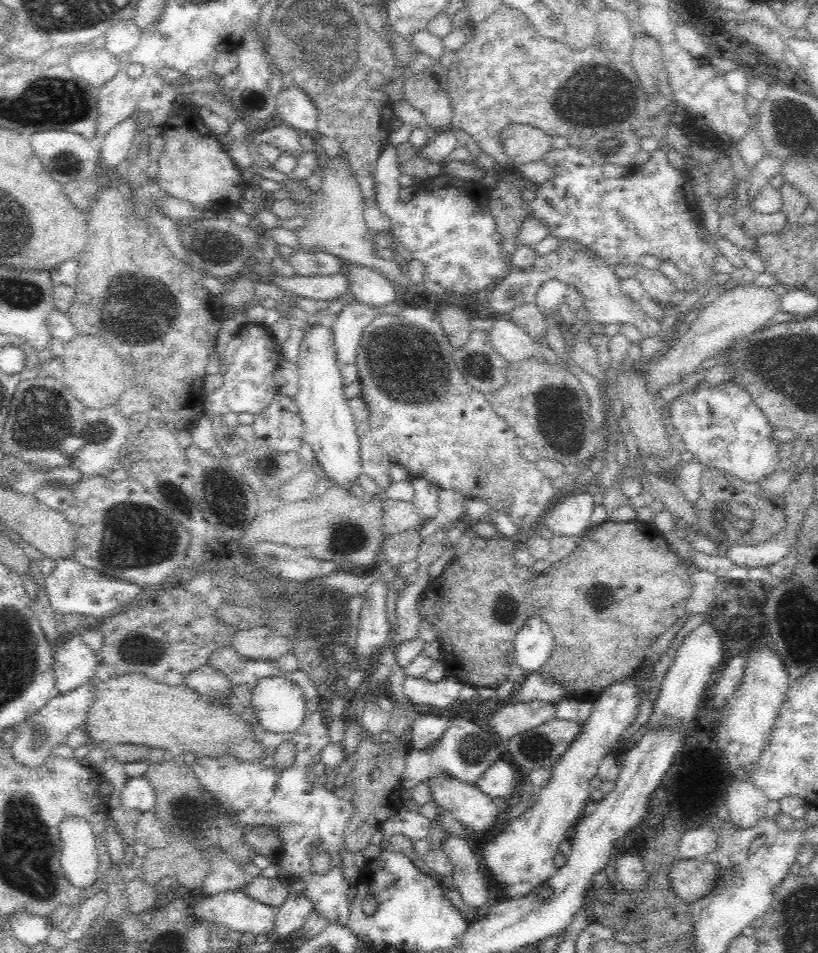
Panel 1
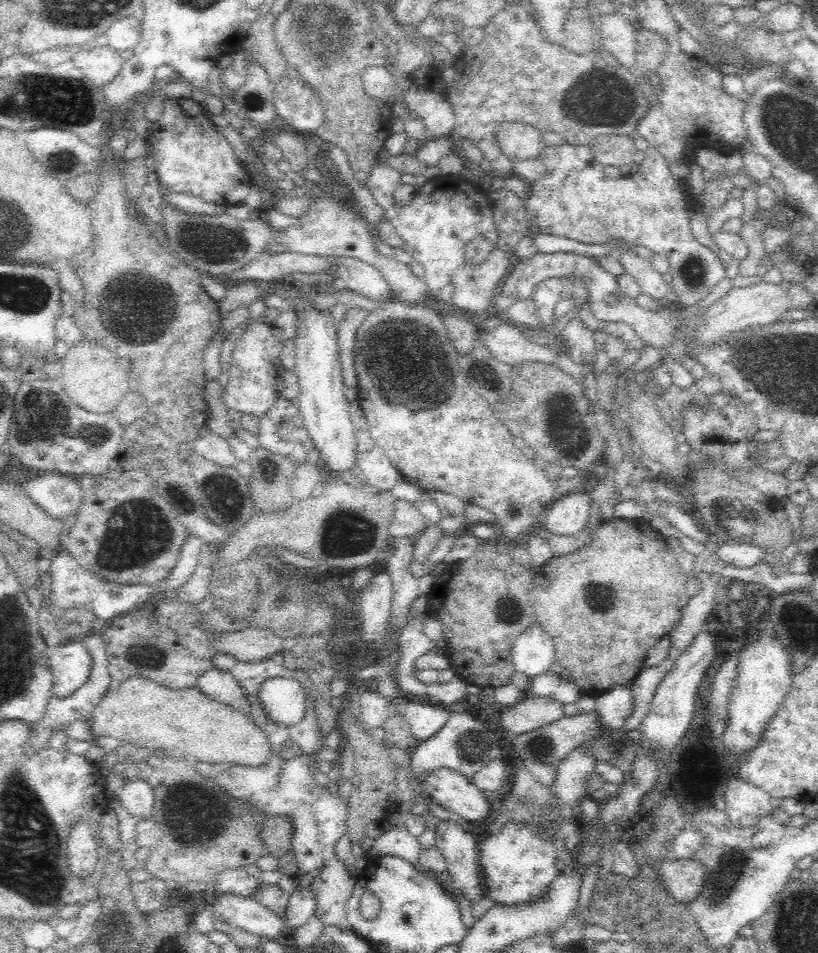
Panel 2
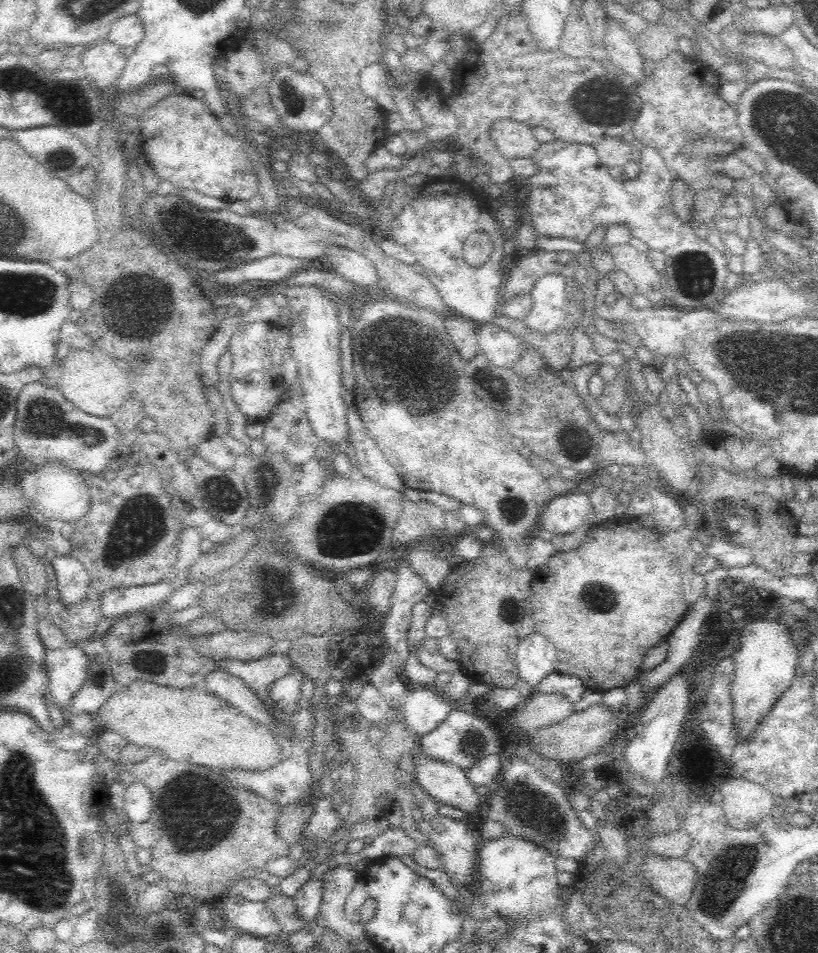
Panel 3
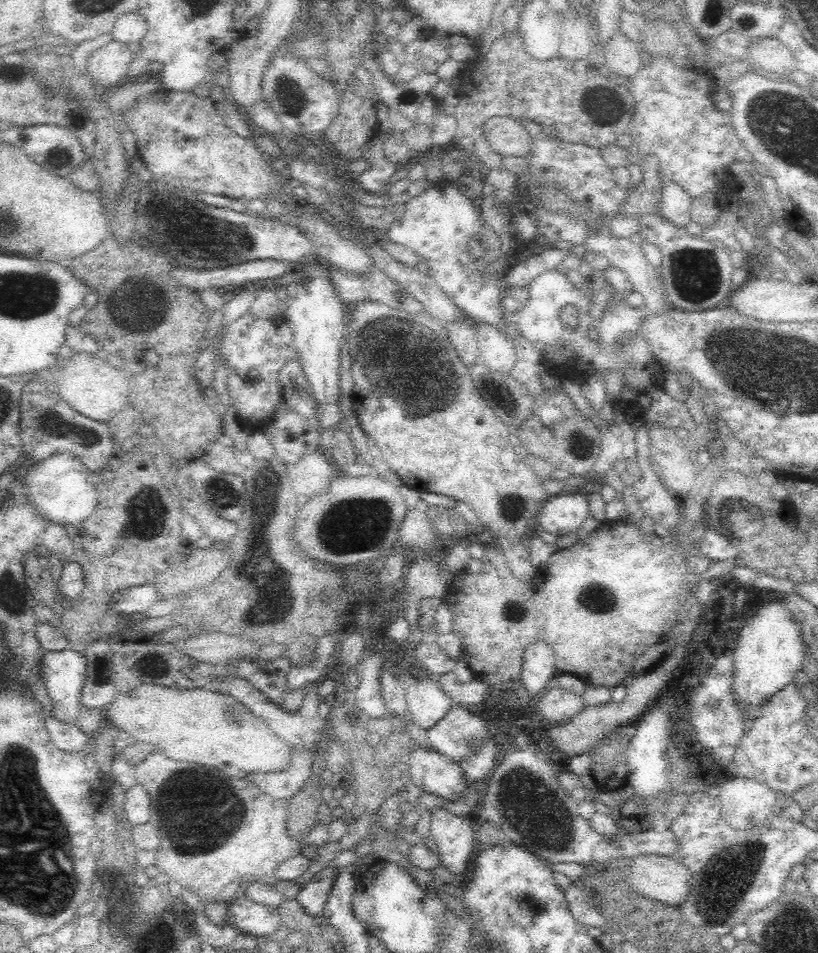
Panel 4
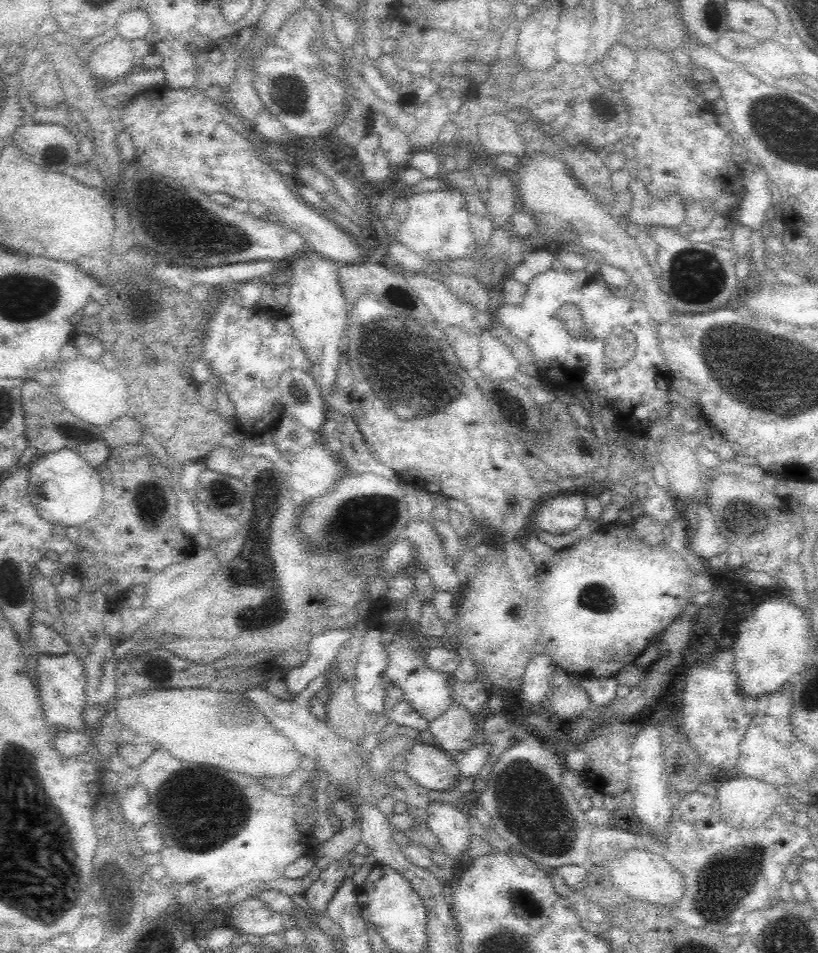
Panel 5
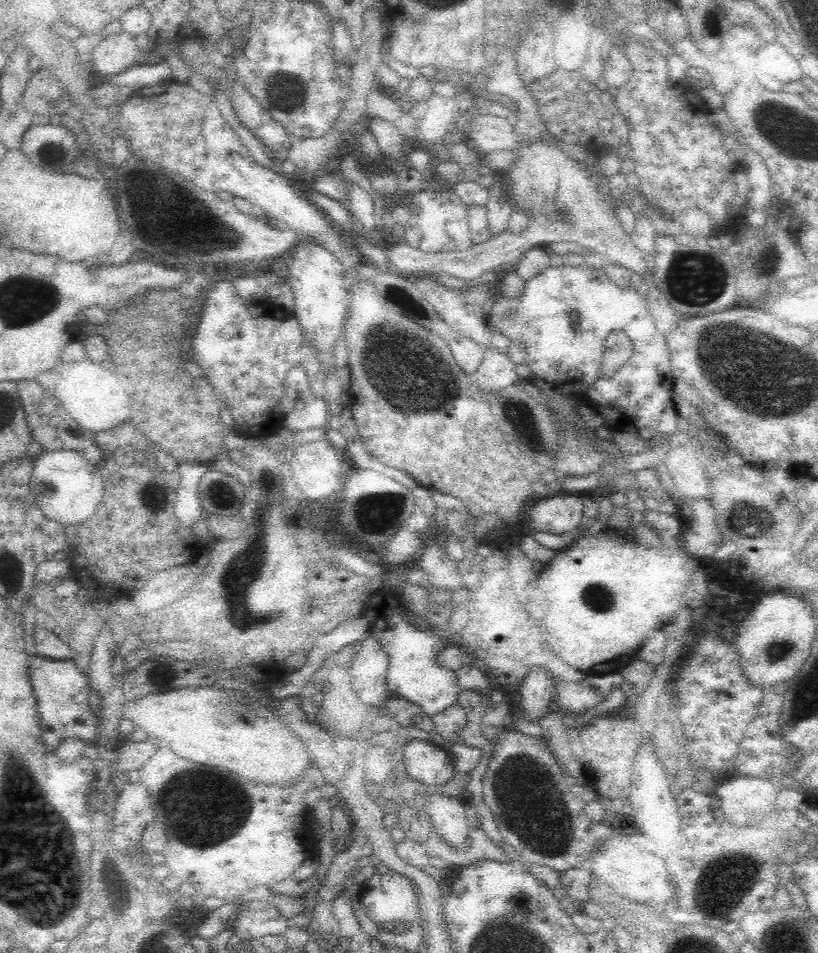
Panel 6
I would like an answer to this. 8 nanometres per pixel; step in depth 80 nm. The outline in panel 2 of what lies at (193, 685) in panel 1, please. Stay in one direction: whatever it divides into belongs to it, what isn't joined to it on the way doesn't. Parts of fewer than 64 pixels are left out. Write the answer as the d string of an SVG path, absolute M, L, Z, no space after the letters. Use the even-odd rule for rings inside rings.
M212 667L207 670L196 681L196 687L206 696L217 700L218 702L228 704L232 708L238 709L248 716L251 716L251 710L257 707L249 700L247 694L242 690L241 684L229 672Z

